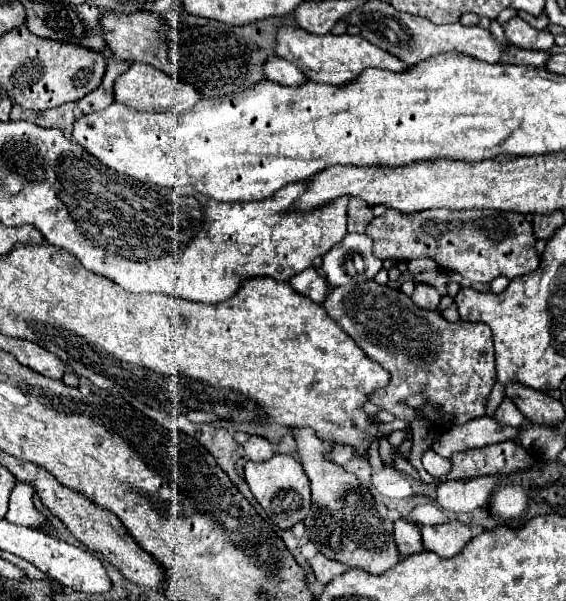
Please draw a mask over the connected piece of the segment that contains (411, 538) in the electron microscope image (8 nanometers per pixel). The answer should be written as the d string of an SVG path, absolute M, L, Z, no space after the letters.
M397 519L395 521L395 543L399 547L399 553L403 557L415 555L423 551L423 543L421 543L421 527L413 521L407 519Z

